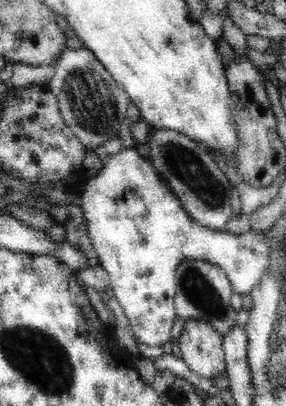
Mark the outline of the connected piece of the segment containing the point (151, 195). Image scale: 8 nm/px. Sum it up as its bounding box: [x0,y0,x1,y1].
[81,147,269,347]

